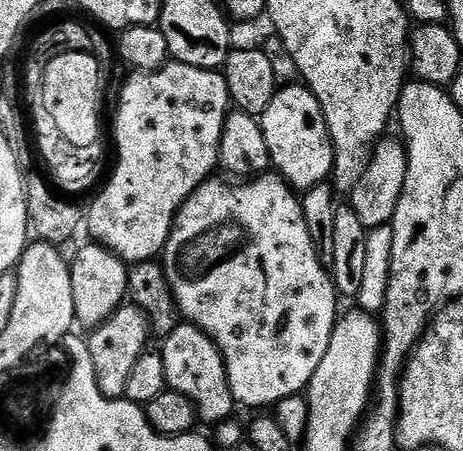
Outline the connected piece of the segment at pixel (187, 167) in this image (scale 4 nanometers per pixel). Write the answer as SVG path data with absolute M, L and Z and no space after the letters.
M171 59L160 69L154 69L152 73L135 71L130 74L132 77L123 85L123 90L119 93L119 114L115 117L115 153L119 158L115 161L115 170L111 173L111 178L107 181L107 186L103 190L98 190L99 198L91 205L91 214L88 212L85 217L85 229L92 233L94 240L108 249L110 253L116 253L122 261L128 263L138 263L141 261L154 261L163 252L167 245L167 240L171 234L171 228L175 225L175 214L179 212L189 199L197 186L203 184L212 176L211 173L219 165L219 148L221 147L221 135L227 122L227 114L232 108L231 96L227 79L222 72L214 69L202 69L201 67L189 67L185 63Z

